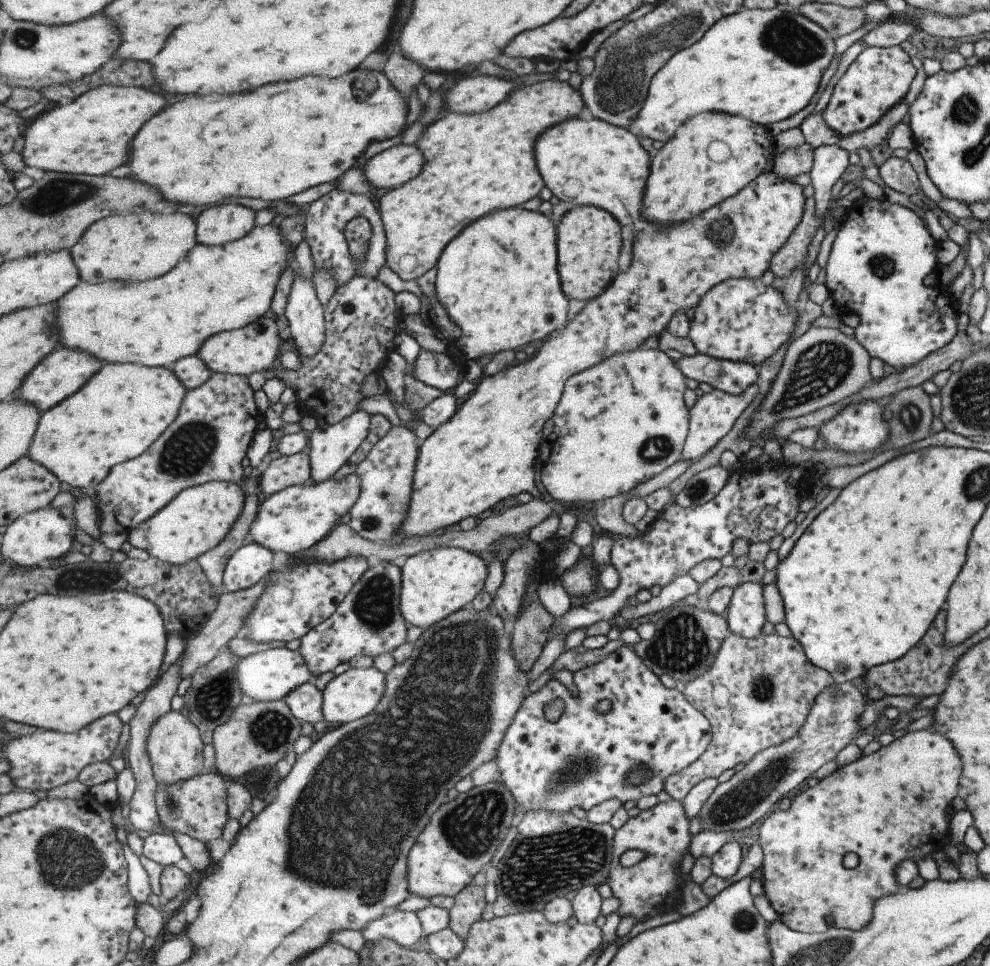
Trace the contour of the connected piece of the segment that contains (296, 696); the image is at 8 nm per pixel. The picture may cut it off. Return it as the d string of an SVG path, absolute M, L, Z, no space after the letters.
M309 682L302 687L296 688L281 699L287 702L299 720L307 721L311 724L317 724L317 722L325 720L324 696L314 682Z

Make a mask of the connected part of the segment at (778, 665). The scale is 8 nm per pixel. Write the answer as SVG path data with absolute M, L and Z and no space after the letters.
M730 632L709 670L685 683L682 691L710 724L710 741L697 760L667 778L662 790L681 801L698 782L716 779L723 770L745 764L758 752L795 736L815 697L831 683L831 675L807 660L795 638L774 633L746 639Z

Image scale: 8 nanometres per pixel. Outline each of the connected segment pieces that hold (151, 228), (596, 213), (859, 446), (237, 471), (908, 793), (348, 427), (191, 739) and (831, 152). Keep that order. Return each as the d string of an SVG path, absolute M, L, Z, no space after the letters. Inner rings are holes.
M183 212L173 214L125 214L111 216L89 227L82 239L72 248L75 260L79 260L79 272L83 280L101 284L109 280L141 282L153 280L179 264L179 258L187 256L197 246L198 224Z
M591 205L572 207L559 224L559 274L567 296L590 301L618 278L621 268L621 223L607 210Z
M863 401L847 405L846 407L843 407L839 413L836 413L836 415L827 421L823 426L818 428L818 438L821 438L824 441L824 446L833 447L850 453L865 452L871 449L876 449L877 447L879 447L880 450L883 450L882 446L884 445L888 435L888 422L883 422L883 420L881 420L882 409L883 407L877 405L875 401Z
M214 373L196 389L186 394L182 408L175 422L141 456L119 463L112 468L107 478L94 491L92 499L98 508L100 521L98 528L102 535L124 534L147 522L162 511L180 492L191 487L213 481L241 482L245 476L243 460L251 446L251 440L259 431L263 415L261 413L249 378L231 373Z
M926 728L921 731L906 733L887 746L880 746L876 752L870 755L861 755L857 760L851 761L849 764L844 764L842 767L837 767L829 776L819 779L815 786L796 794L787 810L779 811L773 808L765 820L763 820L761 826L759 826L757 843L762 850L762 865L760 866L759 880L762 883L764 896L778 916L777 920L783 923L788 929L802 933L822 933L829 926L849 928L849 930L863 928L863 924L867 924L867 920L871 918L871 906L873 906L873 902L879 896L887 896L887 894L893 894L893 892L896 893L900 890L901 886L897 886L898 882L894 877L894 866L900 860L911 859L916 861L919 858L930 856L934 850L936 851L946 846L945 840L947 840L947 836L950 836L948 808L951 799L955 798L957 794L960 770L958 753L955 752L950 741L943 738L939 733L931 731L930 728ZM847 852L853 852L859 858L859 864L853 870L847 870L841 864L841 860L843 860L843 856Z
M363 410L355 411L351 416L334 425L318 425L310 436L310 459L313 468L312 482L320 483L330 479L343 464L351 462L355 451L369 436L371 425L372 415Z
M171 711L162 716L153 727L147 743L150 761L158 784L172 785L183 783L202 775L205 769L205 758L203 758L202 732L198 725L189 717L182 716L179 711Z
M821 145L814 148L810 183L814 188L812 197L816 217L823 218L828 200L831 196L831 188L835 180L848 165L848 152L838 145Z

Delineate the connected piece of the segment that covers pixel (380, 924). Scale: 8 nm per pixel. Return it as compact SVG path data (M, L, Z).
M399 909L372 921L361 934L369 945L383 939L391 939L410 949L423 946L427 937L418 913Z

